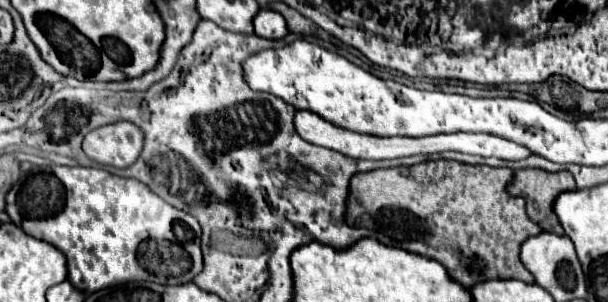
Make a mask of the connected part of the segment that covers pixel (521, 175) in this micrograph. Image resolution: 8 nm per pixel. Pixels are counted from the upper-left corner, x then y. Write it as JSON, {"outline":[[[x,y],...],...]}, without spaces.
{"outline":[[[522,169],[514,171],[514,179],[510,181],[510,187],[506,191],[510,195],[524,197],[526,215],[530,215],[530,221],[540,225],[542,231],[562,235],[564,231],[552,205],[562,191],[572,189],[576,189],[576,183],[568,171],[548,173],[542,169]]]}

